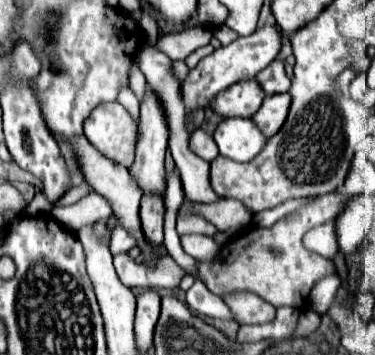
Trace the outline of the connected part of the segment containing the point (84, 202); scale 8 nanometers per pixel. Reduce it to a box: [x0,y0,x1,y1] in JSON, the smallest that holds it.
[50,192,112,230]

